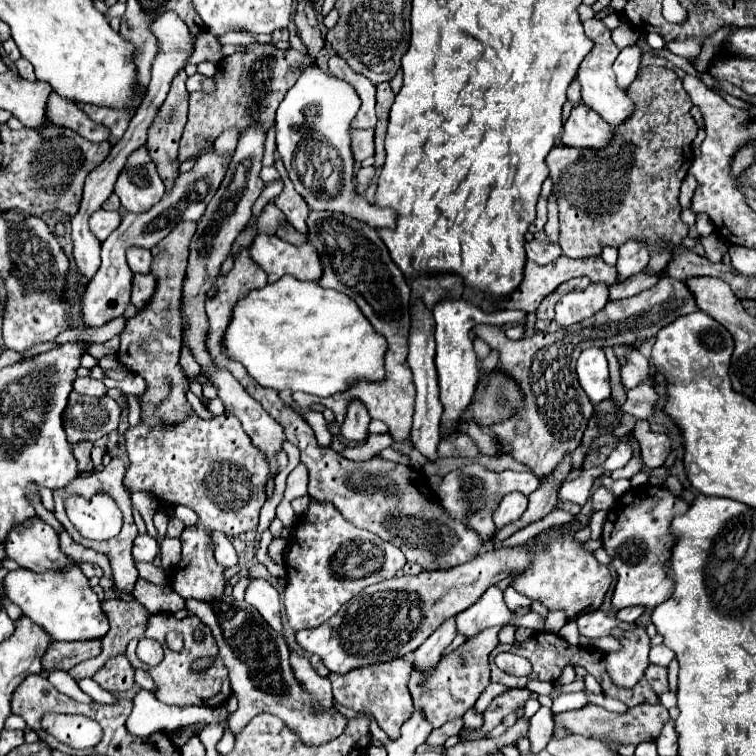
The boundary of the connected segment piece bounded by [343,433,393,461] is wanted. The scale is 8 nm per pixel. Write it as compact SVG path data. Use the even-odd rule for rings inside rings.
M371 433L361 447L353 447L353 449L347 447L343 451L343 457L351 459L351 461L367 461L367 459L375 457L381 449L391 447L391 445L393 445L391 433L379 433L379 435L377 433Z

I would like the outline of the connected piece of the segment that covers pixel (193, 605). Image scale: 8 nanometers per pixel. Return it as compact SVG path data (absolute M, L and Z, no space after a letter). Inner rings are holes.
M223 593L217 599L211 601L197 601L185 599L187 610L195 613L203 625L207 625L215 637L215 643L219 647L219 657L223 659L233 695L239 701L237 711L231 715L229 729L233 733L239 731L239 727L245 727L253 715L269 711L277 717L281 717L291 733L295 733L305 745L319 747L333 739L337 739L343 733L343 727L347 719L339 711L327 711L323 715L315 715L311 711L311 699L309 695L295 683L295 677L291 675L289 667L289 649L283 641L283 637L277 631L271 631L265 621L261 621L261 615L251 607L247 601L239 601L229 593ZM219 603L223 609L223 619L219 617Z

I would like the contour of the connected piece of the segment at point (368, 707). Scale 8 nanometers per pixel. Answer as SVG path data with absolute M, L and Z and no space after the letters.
M393 659L391 663L377 663L375 667L361 667L349 671L347 675L329 673L329 681L333 683L333 697L339 705L359 711L373 713L379 727L389 735L389 739L399 737L401 725L413 715L413 701L407 689L407 679L411 673L411 663L405 659Z

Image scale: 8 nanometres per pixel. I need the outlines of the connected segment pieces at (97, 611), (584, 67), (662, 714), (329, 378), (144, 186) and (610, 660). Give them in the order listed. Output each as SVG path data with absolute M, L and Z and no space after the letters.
M77 565L71 567L63 567L57 571L29 571L25 567L19 567L15 571L9 571L3 579L3 589L5 589L5 597L15 603L23 615L27 615L35 625L39 625L41 629L45 629L53 639L57 641L83 641L83 639L101 639L105 637L105 633L109 631L109 623L105 613L101 611L101 603L97 593L89 587L87 577L83 575L83 571Z
M587 19L587 21L583 21L583 25L585 25L585 35L589 39L593 39L595 45L589 51L589 55L583 59L583 63L577 71L577 81L581 85L581 99L587 107L597 111L609 125L617 125L625 119L625 115L629 115L633 111L631 99L627 99L625 91L619 91L619 87L615 83L615 73L611 69L611 65L621 49L611 41L611 31L599 19Z
M587 703L581 709L557 713L553 721L555 721L555 727L565 727L571 733L591 737L591 739L599 739L599 741L607 743L611 747L611 751L615 751L615 755L617 755L619 745L639 745L645 741L655 741L663 729L663 725L669 721L669 713L661 703L657 703L657 705L641 703L641 705L631 707L625 713L611 713L603 707Z
M285 275L263 289L249 291L243 299L237 301L231 321L223 333L221 349L229 359L239 361L247 373L263 387L329 397L337 391L345 391L345 387L351 387L351 383L359 379L383 379L383 355L387 341L375 333L351 297L333 289L323 289L315 281L299 281L297 277Z
M145 163L139 167L123 169L115 183L115 193L127 211L139 213L147 211L163 197L165 185L157 173L157 165Z
M637 627L635 631L625 631L625 639L621 639L621 643L621 651L605 655L607 673L617 687L631 689L649 667L649 637L643 627Z

